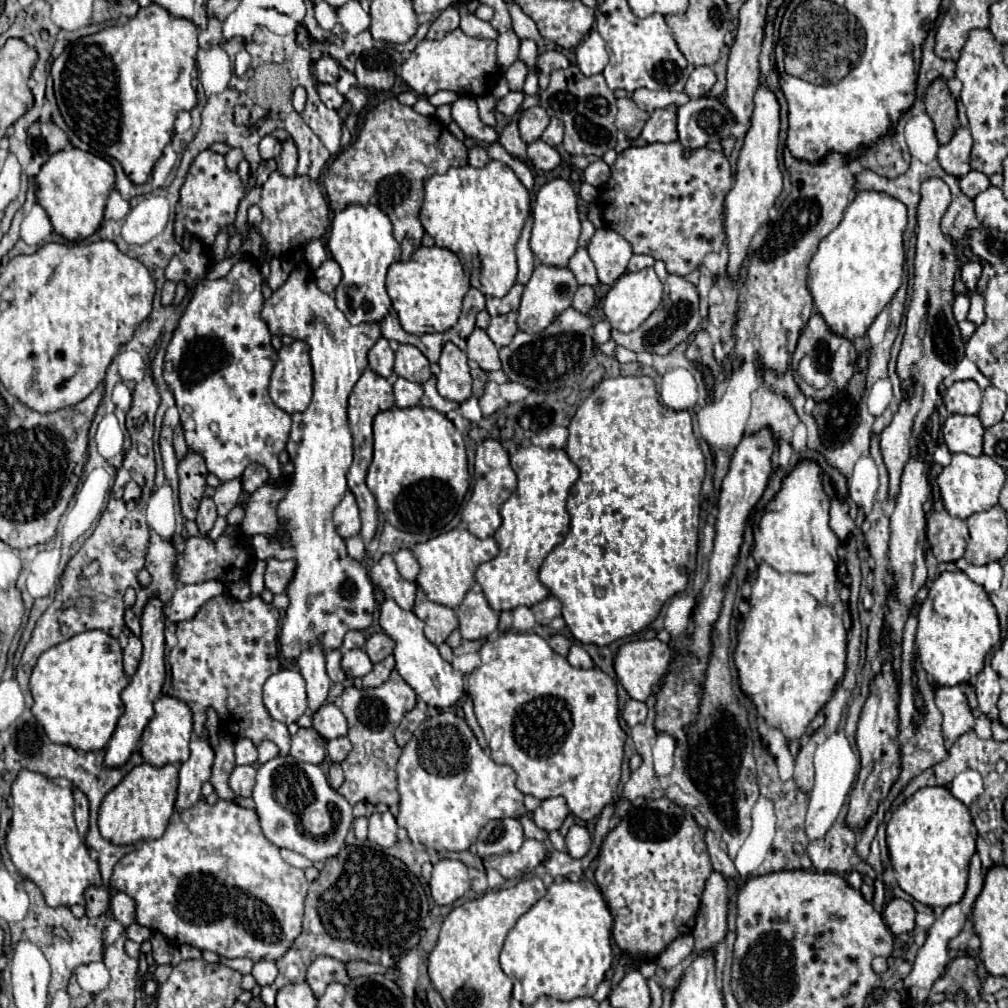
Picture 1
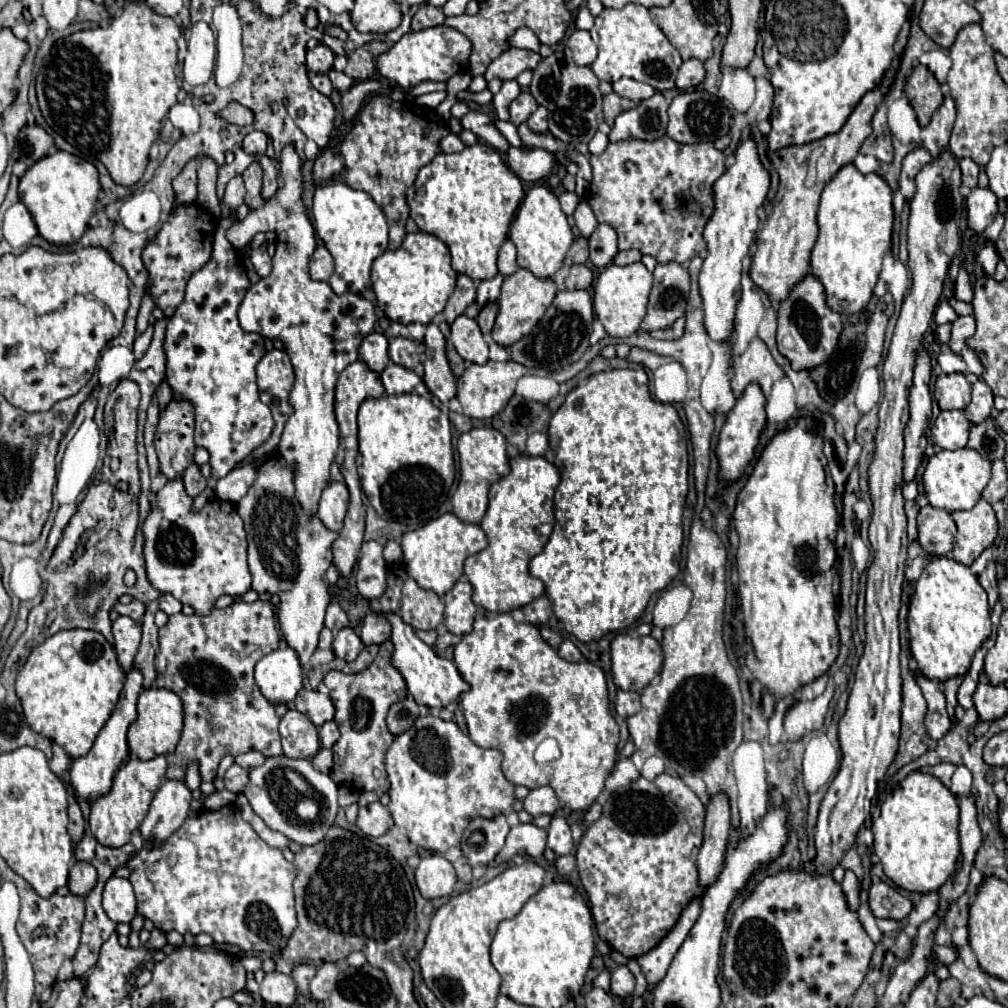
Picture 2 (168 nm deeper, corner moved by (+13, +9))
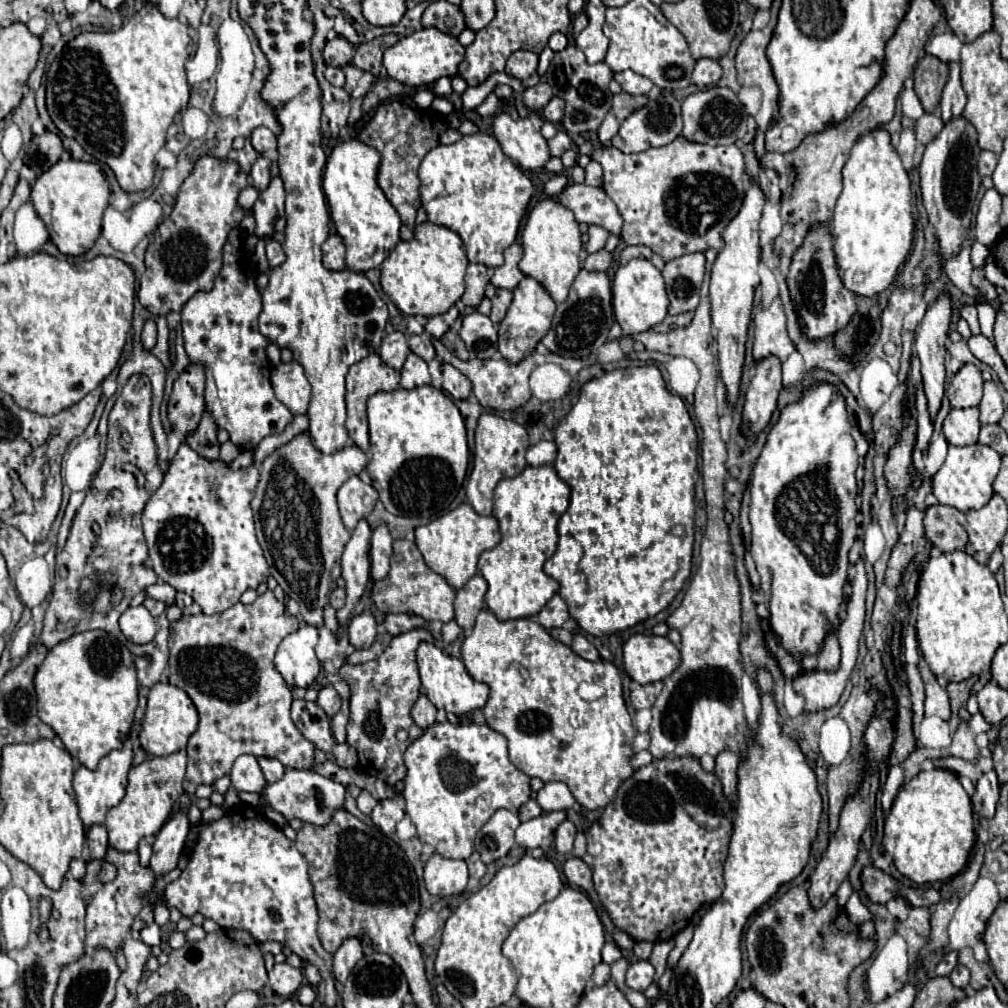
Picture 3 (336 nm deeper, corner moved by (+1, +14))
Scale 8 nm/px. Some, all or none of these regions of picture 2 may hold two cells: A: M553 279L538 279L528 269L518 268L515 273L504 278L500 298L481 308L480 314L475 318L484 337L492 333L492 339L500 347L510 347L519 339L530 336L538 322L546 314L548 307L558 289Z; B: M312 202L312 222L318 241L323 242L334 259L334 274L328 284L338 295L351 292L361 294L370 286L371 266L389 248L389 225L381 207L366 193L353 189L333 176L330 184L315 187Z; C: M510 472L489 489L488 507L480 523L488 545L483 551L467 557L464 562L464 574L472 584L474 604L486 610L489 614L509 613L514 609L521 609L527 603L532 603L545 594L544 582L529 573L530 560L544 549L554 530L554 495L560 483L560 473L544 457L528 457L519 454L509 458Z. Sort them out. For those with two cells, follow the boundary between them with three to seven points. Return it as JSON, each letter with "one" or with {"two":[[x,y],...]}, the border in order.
{"A":{"two":[[497,302],[497,314],[491,332]]},"B":"one","C":"one"}

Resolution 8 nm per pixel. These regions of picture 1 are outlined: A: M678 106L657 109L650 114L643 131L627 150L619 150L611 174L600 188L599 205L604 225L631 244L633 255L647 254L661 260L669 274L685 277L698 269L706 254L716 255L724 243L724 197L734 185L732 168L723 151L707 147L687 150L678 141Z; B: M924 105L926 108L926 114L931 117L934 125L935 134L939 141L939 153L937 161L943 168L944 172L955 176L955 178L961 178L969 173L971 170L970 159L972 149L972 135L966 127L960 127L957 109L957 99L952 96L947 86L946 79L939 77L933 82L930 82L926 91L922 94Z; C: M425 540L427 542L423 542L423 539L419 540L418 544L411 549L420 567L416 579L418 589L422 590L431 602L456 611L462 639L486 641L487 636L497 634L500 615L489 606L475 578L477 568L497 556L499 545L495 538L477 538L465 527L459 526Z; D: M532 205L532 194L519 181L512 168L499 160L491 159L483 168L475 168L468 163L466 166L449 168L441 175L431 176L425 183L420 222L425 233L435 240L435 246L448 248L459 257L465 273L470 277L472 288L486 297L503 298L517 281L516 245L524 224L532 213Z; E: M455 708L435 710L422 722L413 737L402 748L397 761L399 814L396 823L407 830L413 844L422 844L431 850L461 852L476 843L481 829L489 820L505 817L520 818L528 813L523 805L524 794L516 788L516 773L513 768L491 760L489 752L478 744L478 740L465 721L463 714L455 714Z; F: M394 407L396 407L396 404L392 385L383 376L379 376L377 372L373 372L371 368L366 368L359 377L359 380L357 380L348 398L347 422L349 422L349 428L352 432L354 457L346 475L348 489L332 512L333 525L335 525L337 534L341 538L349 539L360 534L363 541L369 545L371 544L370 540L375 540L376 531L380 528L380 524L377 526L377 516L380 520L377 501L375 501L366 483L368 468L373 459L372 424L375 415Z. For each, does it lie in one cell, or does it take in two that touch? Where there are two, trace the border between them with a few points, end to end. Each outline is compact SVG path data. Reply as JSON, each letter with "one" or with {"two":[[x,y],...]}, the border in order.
{"A":{"two":[[677,141],[654,142],[632,145]]},"B":{"two":[[959,126],[954,134],[945,143],[940,145]]},"C":{"two":[[476,586],[464,596],[455,610]]},"D":"one","E":"one","F":{"two":[[347,489],[352,493],[359,511],[360,533]]}}

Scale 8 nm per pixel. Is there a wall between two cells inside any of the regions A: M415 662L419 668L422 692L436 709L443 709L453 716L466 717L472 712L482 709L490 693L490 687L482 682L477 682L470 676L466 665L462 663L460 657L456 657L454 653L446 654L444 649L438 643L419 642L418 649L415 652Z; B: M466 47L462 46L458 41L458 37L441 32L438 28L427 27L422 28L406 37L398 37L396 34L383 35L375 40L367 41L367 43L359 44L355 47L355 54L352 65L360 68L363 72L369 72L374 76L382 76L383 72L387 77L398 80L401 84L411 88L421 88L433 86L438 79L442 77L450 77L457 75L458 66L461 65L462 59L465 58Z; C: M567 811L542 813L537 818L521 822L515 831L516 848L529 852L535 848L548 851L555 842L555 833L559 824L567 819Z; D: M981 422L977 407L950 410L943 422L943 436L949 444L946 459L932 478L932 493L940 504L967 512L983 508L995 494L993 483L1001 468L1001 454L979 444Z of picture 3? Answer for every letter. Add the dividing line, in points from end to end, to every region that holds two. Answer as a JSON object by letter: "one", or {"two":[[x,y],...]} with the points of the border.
{"A":"one","B":{"two":[[400,38],[382,53],[383,71]]},"C":"one","D":{"two":[[977,443],[963,445],[949,445]]}}

